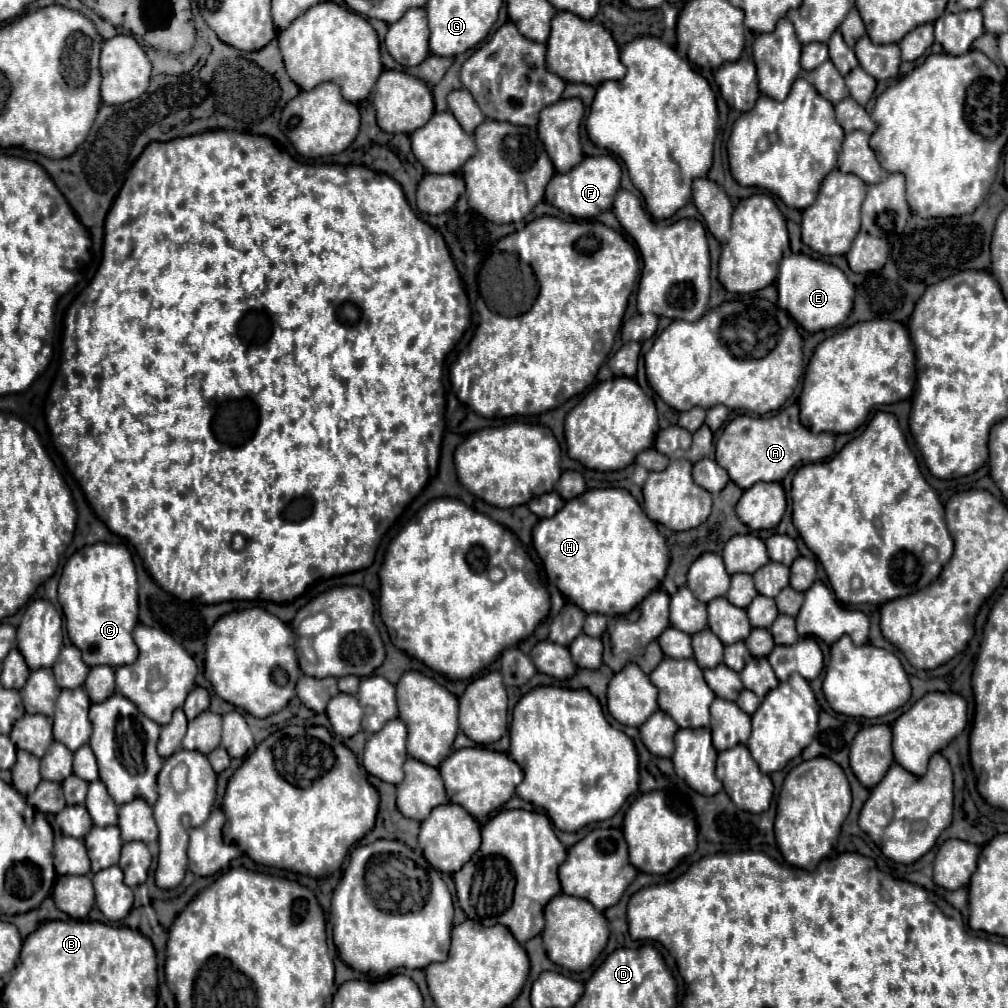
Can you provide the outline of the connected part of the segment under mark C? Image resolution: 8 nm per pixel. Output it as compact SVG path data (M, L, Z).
M98 542L84 546L64 564L58 584L58 602L66 618L72 644L82 652L86 666L128 666L136 662L132 630L138 624L138 580L132 556L124 544Z

